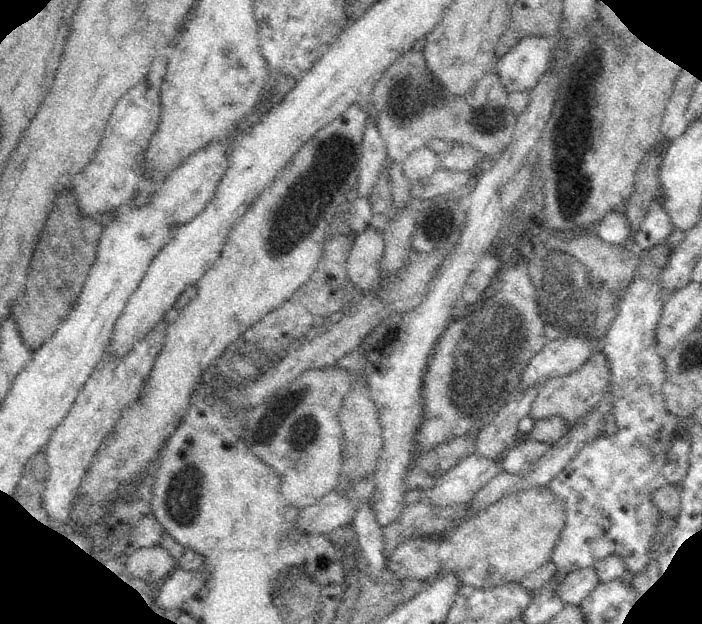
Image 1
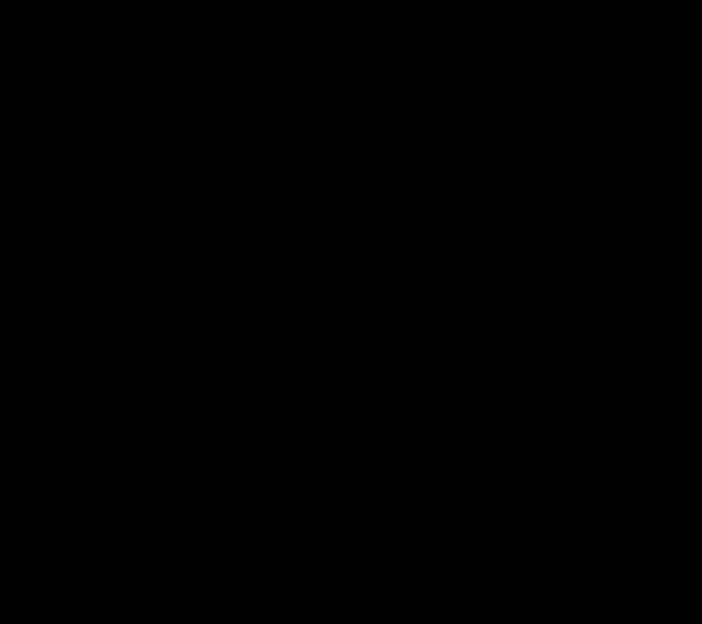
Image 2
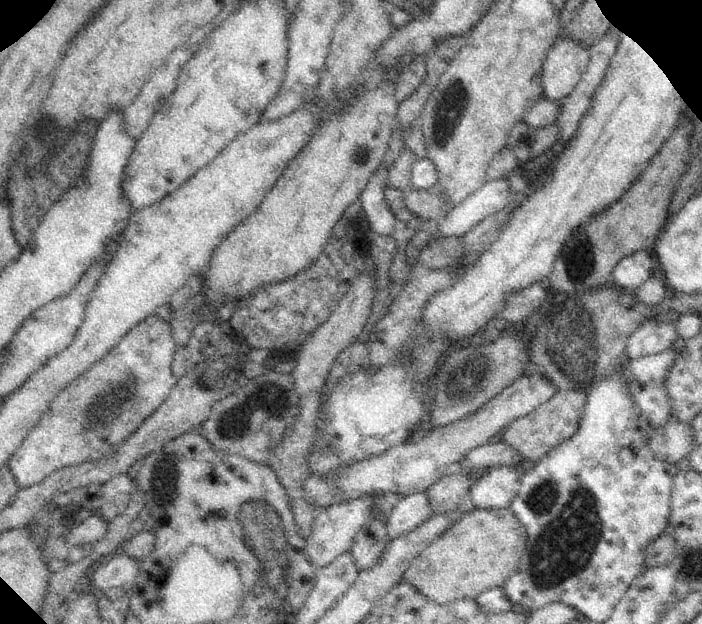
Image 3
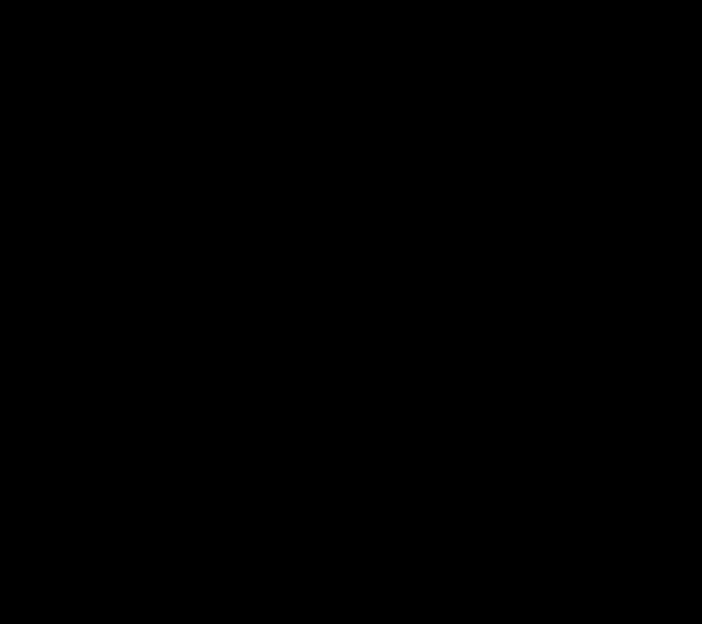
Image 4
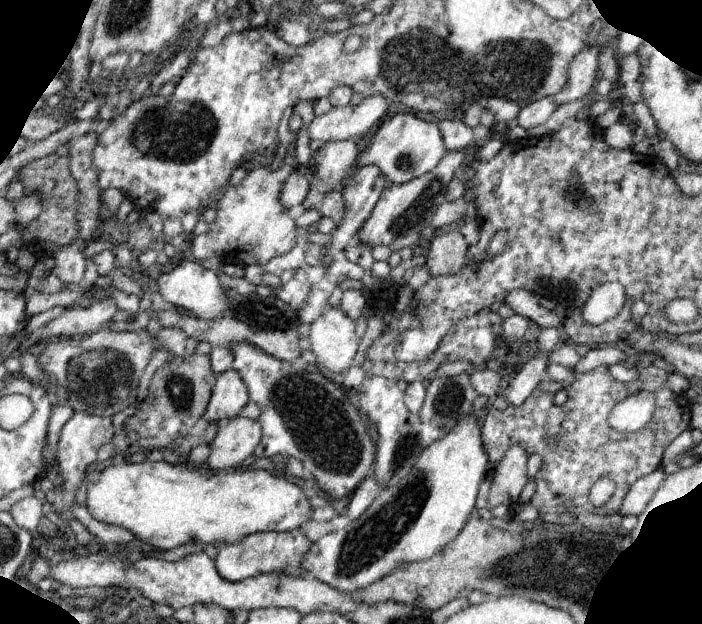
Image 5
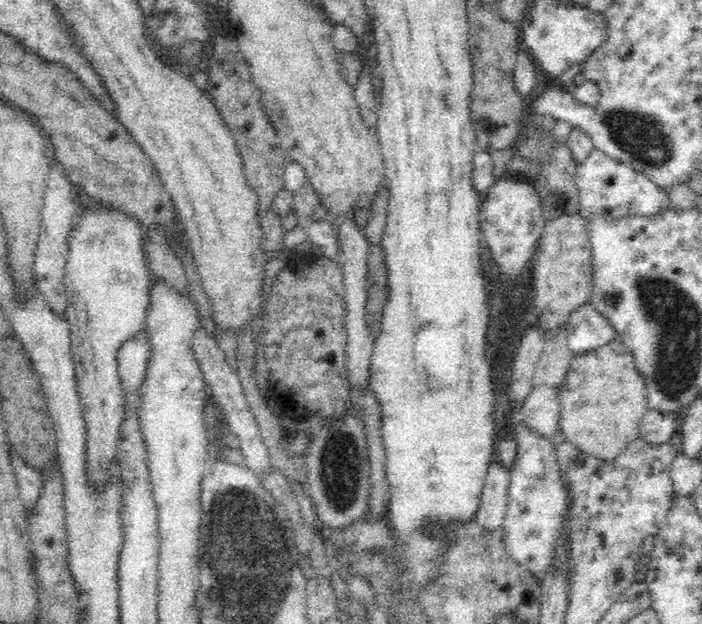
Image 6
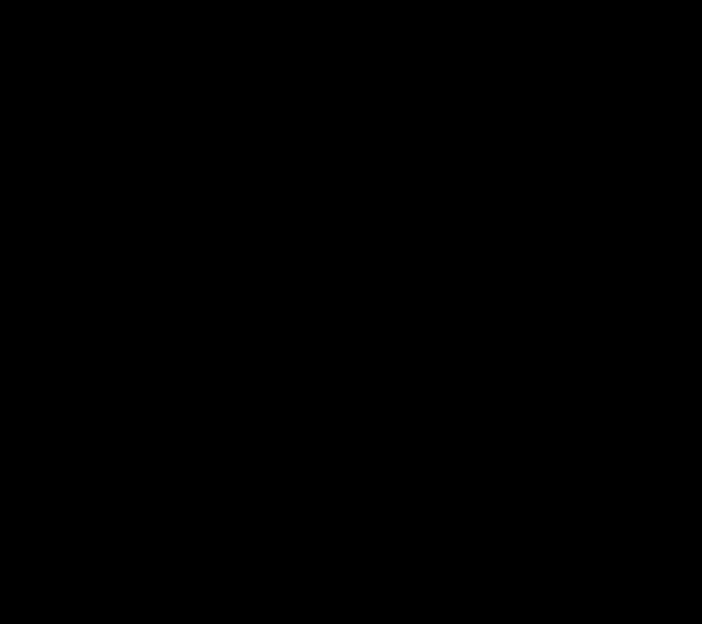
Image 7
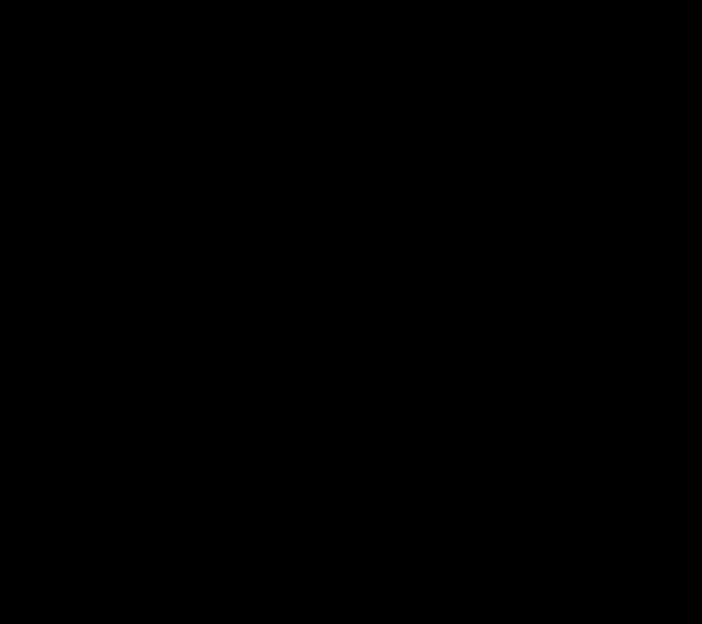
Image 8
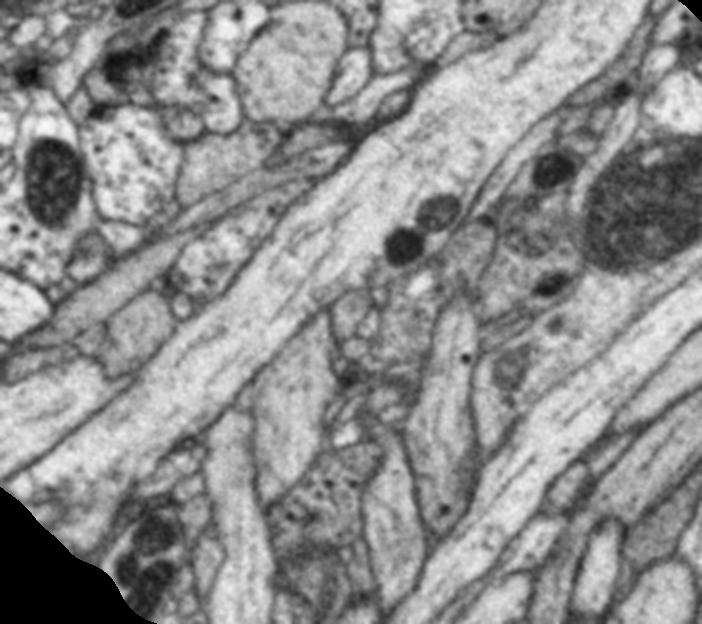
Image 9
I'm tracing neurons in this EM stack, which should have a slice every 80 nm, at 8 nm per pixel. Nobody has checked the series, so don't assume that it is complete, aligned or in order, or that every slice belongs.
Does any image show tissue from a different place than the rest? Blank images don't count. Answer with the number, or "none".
5

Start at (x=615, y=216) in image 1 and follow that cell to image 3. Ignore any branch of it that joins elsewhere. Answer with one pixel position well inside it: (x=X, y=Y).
(x=635, y=270)

